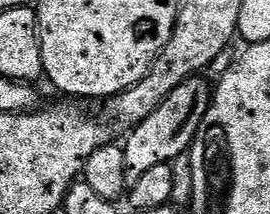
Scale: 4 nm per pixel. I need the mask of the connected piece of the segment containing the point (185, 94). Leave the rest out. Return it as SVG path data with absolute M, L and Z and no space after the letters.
M195 77L176 85L176 89L172 89L172 93L164 97L164 105L160 105L160 109L156 109L152 117L145 119L127 134L130 136L122 147L127 188L136 185L136 181L144 177L148 169L165 163L173 164L175 159L181 159L189 152L212 102L211 84L206 84L204 80L205 78Z

